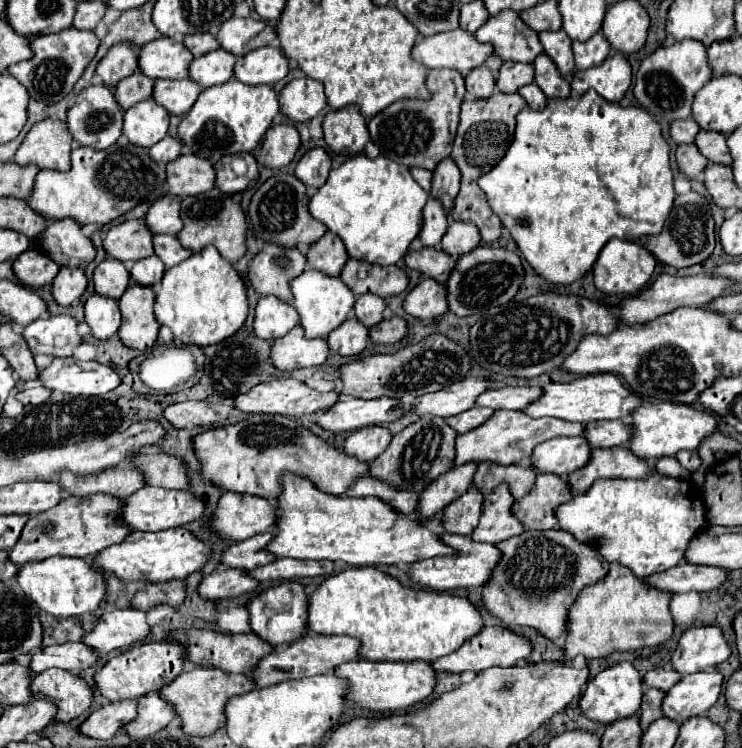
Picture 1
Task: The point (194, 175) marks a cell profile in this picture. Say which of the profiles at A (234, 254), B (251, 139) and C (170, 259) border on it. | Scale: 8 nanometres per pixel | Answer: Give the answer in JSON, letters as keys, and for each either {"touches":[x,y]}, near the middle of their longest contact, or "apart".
{"A":{"touches":[198,194]},"B":{"touches":[203,157]},"C":"apart"}

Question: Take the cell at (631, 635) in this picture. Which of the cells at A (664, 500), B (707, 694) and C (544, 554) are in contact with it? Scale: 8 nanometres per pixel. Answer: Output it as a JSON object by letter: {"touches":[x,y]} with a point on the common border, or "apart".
{"A":{"touches":[628,568]},"B":"apart","C":{"touches":[576,600]}}

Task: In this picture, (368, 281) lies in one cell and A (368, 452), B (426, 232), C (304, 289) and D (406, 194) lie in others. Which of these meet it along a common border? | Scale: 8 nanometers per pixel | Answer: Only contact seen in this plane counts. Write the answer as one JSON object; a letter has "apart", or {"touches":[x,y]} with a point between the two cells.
{"A":"apart","B":"apart","C":{"touches":[347,285]},"D":{"touches":[369,262]}}

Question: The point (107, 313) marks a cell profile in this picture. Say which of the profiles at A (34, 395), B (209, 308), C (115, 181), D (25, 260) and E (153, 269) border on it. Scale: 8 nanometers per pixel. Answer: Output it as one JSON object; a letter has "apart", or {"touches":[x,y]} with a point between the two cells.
{"A":"apart","B":"apart","C":"apart","D":"apart","E":"apart"}

